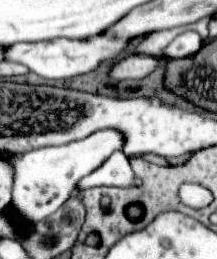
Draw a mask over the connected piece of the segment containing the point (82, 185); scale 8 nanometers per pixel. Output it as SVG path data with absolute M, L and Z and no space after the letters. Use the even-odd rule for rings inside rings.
M113 153L99 169L83 177L77 185L80 190L96 186L133 187L141 181L133 175L133 169L129 165L129 159L125 153ZM131 177L131 179L127 179Z

